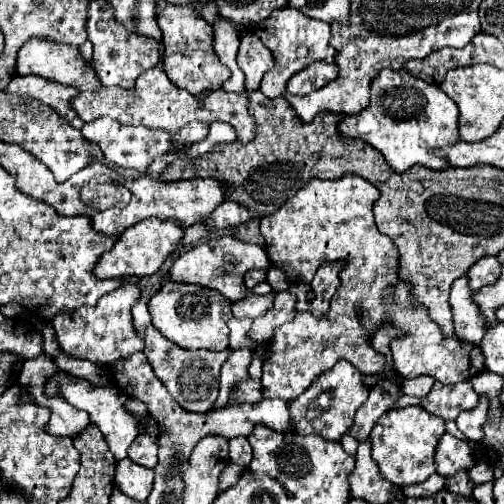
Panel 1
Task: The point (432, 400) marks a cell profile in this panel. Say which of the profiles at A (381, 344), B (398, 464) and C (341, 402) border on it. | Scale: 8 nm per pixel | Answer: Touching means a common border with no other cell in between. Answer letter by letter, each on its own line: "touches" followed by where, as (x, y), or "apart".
A: apart
B: touches (432, 413)
C: apart

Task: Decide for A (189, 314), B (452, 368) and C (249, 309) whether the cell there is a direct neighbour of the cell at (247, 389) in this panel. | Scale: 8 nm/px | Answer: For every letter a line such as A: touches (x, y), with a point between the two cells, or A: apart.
A: apart
B: touches (262, 388)
C: apart

